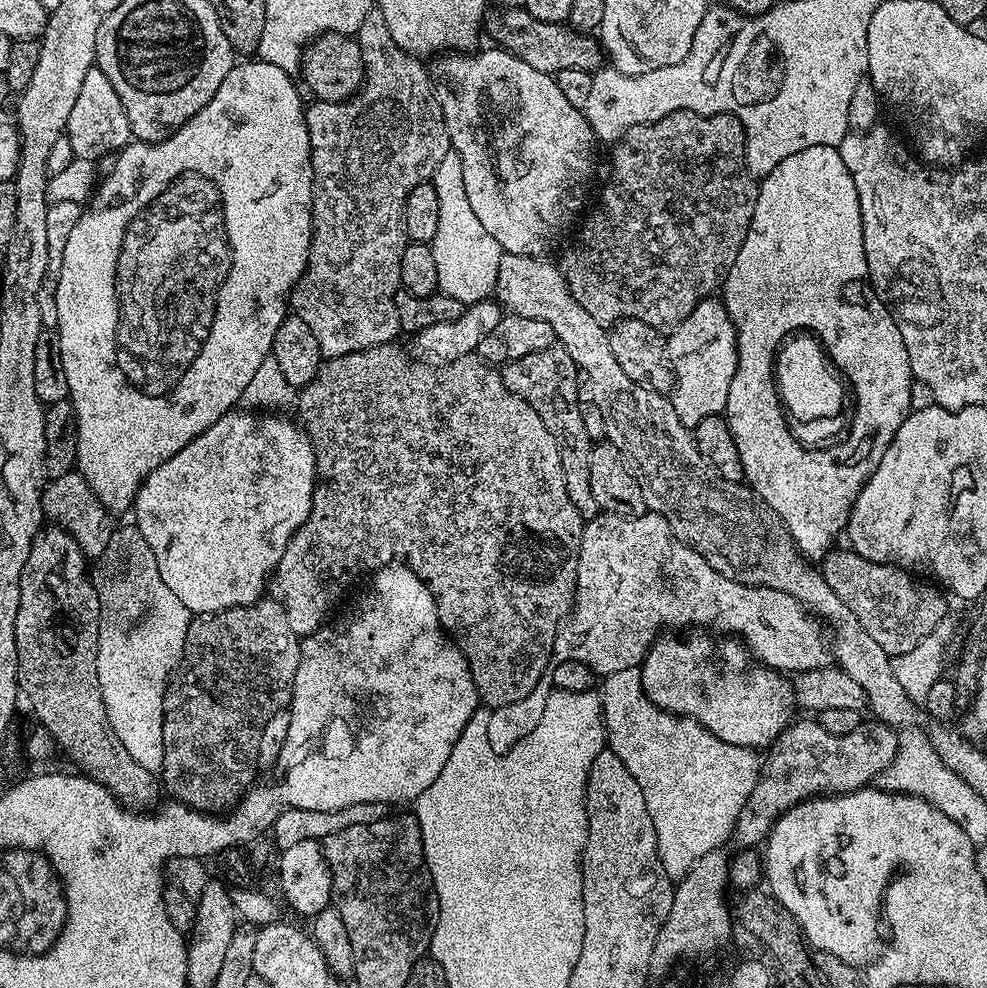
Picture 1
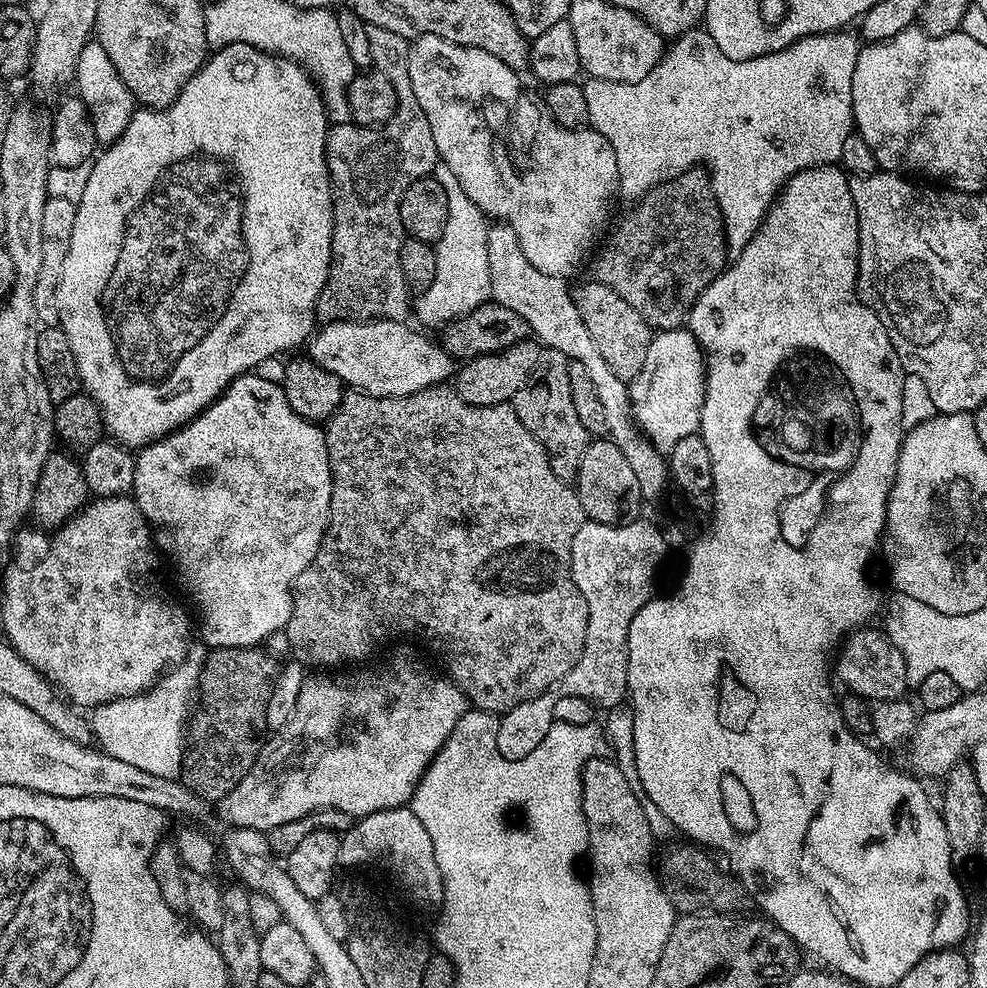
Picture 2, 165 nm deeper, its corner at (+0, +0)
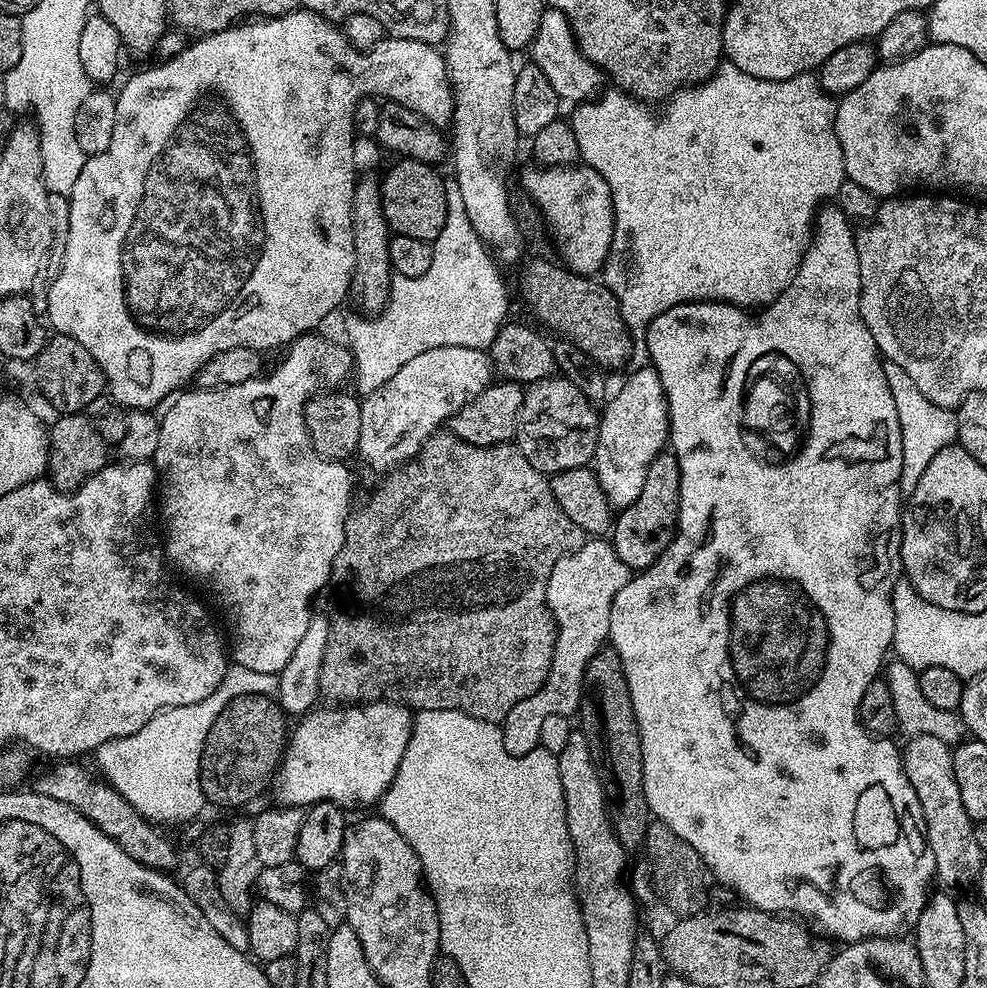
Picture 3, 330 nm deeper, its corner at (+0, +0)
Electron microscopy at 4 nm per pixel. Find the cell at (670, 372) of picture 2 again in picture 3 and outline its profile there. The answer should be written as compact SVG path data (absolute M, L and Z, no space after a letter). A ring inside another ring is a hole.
M651 366L638 369L615 392L616 389L603 405L605 408L602 408L594 471L613 509L623 510L632 505L634 498L638 498L638 494L642 494L648 463L659 452L665 451L669 443L668 399L660 376Z

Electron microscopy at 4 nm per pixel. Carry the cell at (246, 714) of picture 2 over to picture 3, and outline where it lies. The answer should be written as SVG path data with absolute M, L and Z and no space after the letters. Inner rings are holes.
M242 696L238 700L232 700L228 704L228 708L220 715L220 719L216 721L214 727L210 730L208 735L208 745L202 750L202 762L200 763L200 781L202 782L202 794L205 801L209 805L217 804L220 808L240 808L243 804L251 802L255 796L260 796L264 792L264 787L269 787L270 781L275 777L281 759L284 755L285 747L288 743L288 737L290 735L290 724L287 724L286 713L281 710L279 703L272 696Z

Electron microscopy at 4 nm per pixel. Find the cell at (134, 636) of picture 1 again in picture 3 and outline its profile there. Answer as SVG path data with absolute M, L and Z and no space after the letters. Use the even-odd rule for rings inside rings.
M233 663L224 681L214 690L210 698L190 706L165 708L142 730L117 740L106 742L96 749L94 759L104 771L107 783L134 806L150 822L164 824L184 824L192 820L203 808L206 801L202 794L200 763L202 750L208 745L210 730L220 719L232 700L242 696L272 696L274 677L258 674L258 670L246 670L246 666ZM161 820L161 821L160 821ZM164 823L164 824L163 824Z

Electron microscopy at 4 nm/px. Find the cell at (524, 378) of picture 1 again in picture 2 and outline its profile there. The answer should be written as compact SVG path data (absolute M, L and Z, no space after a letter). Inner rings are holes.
M549 348L541 351L540 361L536 363L536 368L530 374L530 378L518 390L518 394L513 396L510 403L518 414L518 418L534 434L536 439L542 442L542 446L548 451L548 461L558 474L560 480L569 482L575 481L578 474L578 466L582 462L582 454L586 454L590 443L590 437L586 426L582 426L582 421L578 419L578 413L574 410L574 398L570 394L570 374L568 373L569 359L563 356L558 350Z

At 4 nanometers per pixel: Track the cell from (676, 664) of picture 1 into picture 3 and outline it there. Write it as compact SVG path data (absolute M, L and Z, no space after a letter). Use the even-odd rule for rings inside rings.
M824 206L824 207L821 207L821 208L820 208L820 209L819 209L819 211L817 211L817 214L816 214L816 218L815 218L815 221L814 221L814 231L813 231L813 234L812 234L812 242L811 242L811 244L809 244L809 245L808 245L808 248L807 248L807 249L806 249L806 250L805 250L805 252L804 252L804 257L803 257L803 258L802 258L802 262L801 262L801 263L800 263L800 265L799 265L799 266L798 266L798 270L797 270L797 271L796 271L796 273L795 273L795 274L794 274L794 278L793 278L793 279L792 279L792 281L790 281L790 283L788 283L788 285L787 285L787 286L786 286L786 290L785 290L785 291L784 291L784 292L783 292L783 293L782 293L782 295L780 295L780 297L779 297L779 298L778 298L778 299L776 299L776 300L775 300L775 302L774 302L774 303L772 303L772 304L769 304L769 305L767 305L767 307L765 307L765 308L764 308L764 309L763 309L763 310L760 310L760 311L757 311L757 312L756 312L756 313L755 313L755 314L749 314L749 313L748 313L748 312L747 312L747 311L745 311L745 309L742 309L742 308L738 308L738 307L736 307L736 305L734 305L734 304L721 304L721 303L719 303L719 302L693 302L693 303L690 303L690 304L679 304L679 305L678 305L678 306L674 306L674 307L673 307L673 308L671 308L671 309L670 309L670 310L666 310L666 311L665 311L665 312L663 312L663 313L662 313L662 314L658 314L658 318L654 318L654 319L653 319L653 320L652 320L652 321L651 321L651 322L650 322L650 326L649 326L649 327L648 327L648 330L647 330L647 333L646 333L646 356L647 356L647 359L649 359L649 358L650 358L650 359L652 359L652 360L649 360L649 361L650 361L650 364L651 364L651 367L653 367L653 368L655 368L655 370L656 370L656 373L658 373L658 375L659 375L659 376L660 376L660 381L661 381L661 382L662 382L662 386L663 386L663 387L664 387L664 393L665 393L665 394L666 394L666 398L667 398L667 399L668 399L668 415L669 415L669 418L668 418L668 426L669 426L669 430L668 430L668 439L669 439L669 441L670 441L670 451L671 451L671 452L673 452L673 453L674 453L674 454L675 454L675 456L676 456L676 461L677 461L677 462L678 462L678 470L679 470L679 471L680 471L680 519L679 519L679 521L678 521L678 523L677 523L677 526L676 526L676 536L675 536L675 537L674 537L674 539L672 539L672 541L671 541L671 542L670 542L670 546L666 546L666 550L665 550L665 551L664 551L664 552L663 552L663 554L662 554L662 555L660 555L660 557L659 557L659 558L657 558L657 560L656 560L656 561L655 561L655 562L654 562L654 563L652 563L652 565L650 565L650 567L648 567L648 568L645 568L645 569L643 569L643 570L640 570L640 571L637 571L637 572L636 572L636 573L635 573L635 575L633 575L633 576L632 576L632 577L631 577L631 578L629 578L629 580L628 580L628 581L627 581L627 582L626 582L626 586L622 586L622 590L618 590L618 594L617 594L617 595L616 595L616 597L615 597L615 598L614 598L614 602L613 602L613 603L612 603L612 609L611 609L611 610L610 610L610 630L609 630L609 631L608 631L608 639L609 639L609 641L610 641L610 644L611 644L611 647L613 647L613 648L615 648L615 650L616 650L616 653L618 653L618 654L619 654L619 655L620 655L620 661L621 661L621 662L622 662L622 666L623 666L623 667L624 667L624 677L625 677L625 678L626 678L626 682L627 682L627 683L628 683L628 689L629 689L629 690L630 690L630 698L631 698L631 699L632 699L632 705L633 705L633 706L634 706L634 714L635 714L635 715L636 715L636 721L637 721L637 722L638 722L638 730L639 730L639 731L640 731L640 745L641 745L641 746L642 746L642 774L643 774L643 775L644 775L644 793L645 793L645 794L646 794L646 798L647 798L647 799L648 799L648 811L649 811L649 813L651 813L651 815L652 815L652 816L653 816L653 817L655 817L655 819L657 819L657 820L660 820L660 821L661 821L661 822L662 822L662 823L664 823L664 824L665 824L665 825L666 825L666 826L670 826L670 830L674 830L674 834L678 834L678 838L682 838L682 842L686 842L686 843L687 843L687 844L689 844L689 845L690 845L690 846L694 846L694 850L695 850L695 851L696 851L696 853L698 853L698 855L700 855L700 857L701 857L701 858L702 858L702 862L703 862L703 863L704 863L704 867L705 867L705 869L707 869L707 871L708 871L708 872L709 872L709 873L711 873L711 875L712 875L712 872L713 872L713 874L714 874L714 875L716 875L716 876L717 876L717 878L718 878L718 879L720 879L720 880L721 880L721 882L722 882L722 883L724 883L724 884L725 884L725 886L726 886L726 887L728 887L728 888L733 888L733 890L734 890L734 891L736 891L736 892L737 892L737 894L738 894L738 895L740 895L740 896L741 896L741 898L742 898L742 899L744 899L744 900L741 900L741 901L743 901L743 903L744 903L744 904L745 904L745 905L748 905L748 906L751 906L751 907L754 907L754 908L758 908L758 909L760 909L760 911L761 911L761 912L770 912L770 913L773 913L773 914L791 914L791 915L792 915L792 916L793 916L793 917L796 917L796 918L805 918L805 917L804 917L804 916L809 916L809 918L810 918L810 919L812 919L812 920L813 920L813 922L814 922L814 923L816 923L816 924L817 924L817 926L816 926L816 925L815 925L815 927L816 927L816 928L817 928L817 929L819 929L819 931L820 931L820 932L821 932L821 933L823 933L823 935L824 935L824 936L825 936L825 937L828 937L828 938L831 938L831 939L832 939L832 940L833 940L833 941L836 941L836 940L840 940L840 941L839 941L839 942L843 942L843 943L844 943L844 944L853 944L853 943L854 943L854 942L858 942L858 941L859 941L859 940L869 940L869 939L870 939L870 938L874 938L874 937L875 937L875 936L889 936L889 937L891 937L891 938L896 938L896 937L899 937L899 936L900 936L900 935L901 935L901 933L903 933L903 932L900 932L900 931L902 931L902 930L903 930L903 928L908 928L908 929L911 929L911 928L912 928L912 927L913 927L913 926L915 926L915 925L916 925L916 923L917 923L917 922L918 922L918 918L919 918L919 917L920 917L920 915L921 915L921 914L922 914L922 910L923 910L923 909L924 909L924 903L926 903L926 902L927 902L927 901L928 901L928 898L929 898L929 895L930 895L930 887L929 887L929 888L928 888L928 883L930 883L930 882L931 882L931 883L933 883L933 880L934 880L934 877L935 877L935 874L936 874L936 867L935 867L935 866L934 866L934 854L933 854L933 853L932 853L932 852L931 852L931 850L929 850L929 848L928 848L928 839L927 839L927 838L926 838L926 837L925 837L925 836L924 836L924 819L923 819L923 818L922 818L922 806L921 806L921 805L920 805L920 803L919 803L919 802L918 802L918 794L914 794L914 786L910 786L910 782L909 782L909 781L908 781L908 779L907 779L907 778L906 778L906 774L905 774L905 773L904 773L904 762L903 762L903 759L902 759L902 752L901 752L901 749L900 749L900 748L899 748L899 747L897 747L897 748L895 748L895 746L894 746L894 745L892 745L892 742L889 742L889 741L888 741L888 740L887 740L887 739L885 739L885 737L883 737L883 736L872 736L872 735L870 735L870 733L868 733L868 732L867 732L867 731L866 731L866 730L865 730L865 729L864 729L864 727L862 727L862 725L861 725L861 724L860 724L860 699L861 699L861 698L862 698L862 690L866 690L866 686L870 686L870 682L871 682L871 681L872 681L872 680L875 680L875 679L877 679L877 677L879 677L879 676L880 676L880 675L881 675L881 672L882 672L882 665L883 665L883 664L884 664L884 663L885 663L885 660L884 660L884 655L886 655L886 654L888 654L888 655L889 655L889 652L890 652L890 649L891 649L891 648L892 648L892 647L893 647L893 645L892 645L892 639L893 639L893 638L894 638L894 630L895 630L895 624L894 624L894 606L892 606L892 605L891 605L891 598L892 598L892 591L893 591L893 590L894 590L894 586L895 586L895 582L896 582L896 579L897 579L897 577L899 577L899 576L900 576L900 575L901 575L901 572L902 572L902 565L901 565L901 563L900 563L900 521L901 521L901 519L902 519L902 493L901 493L901 491L900 491L900 473L899 473L899 472L900 472L900 471L901 471L901 470L902 470L902 434L901 434L901 433L900 433L900 432L899 432L899 431L900 431L900 427L899 427L899 426L898 426L898 410L897 410L897 409L895 409L895 407L894 407L894 394L890 394L890 386L889 386L889 385L888 385L888 383L887 383L887 382L886 382L886 374L885 374L885 373L884 373L884 365L885 365L885 361L884 361L884 360L883 360L883 359L882 359L882 357L881 357L881 355L880 355L880 351L879 351L879 350L877 350L877 348L876 348L876 343L875 343L875 342L874 342L874 338L873 338L873 337L872 337L872 335L871 335L871 334L870 334L870 330L866 330L866 322L862 322L862 318L861 318L861 317L860 317L860 271L859 271L859 270L858 270L858 250L857 250L857 249L856 249L856 232L855 232L855 231L854 231L854 224L853 224L853 221L851 221L851 220L849 220L849 219L848 219L848 216L847 216L847 214L845 214L845 213L844 213L844 212L843 212L843 210L842 210L842 209L841 209L841 208L840 208L840 207L838 207L838 206ZM762 456L768 456L768 458L767 458L767 460L766 460L766 470L764 470L764 471L762 471Z

